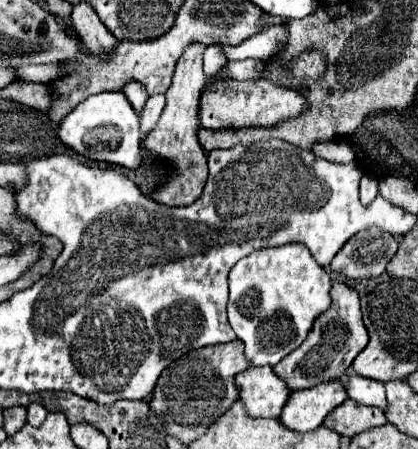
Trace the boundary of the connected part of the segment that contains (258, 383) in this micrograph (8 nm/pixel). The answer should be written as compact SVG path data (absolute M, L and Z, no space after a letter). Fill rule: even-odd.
M249 367L249 369L241 371L235 377L235 381L237 381L237 387L241 389L239 397L245 403L245 409L251 417L279 417L281 409L285 407L285 403L289 399L289 393L291 393L291 391L287 391L287 385L283 383L283 379L275 377L273 367Z

